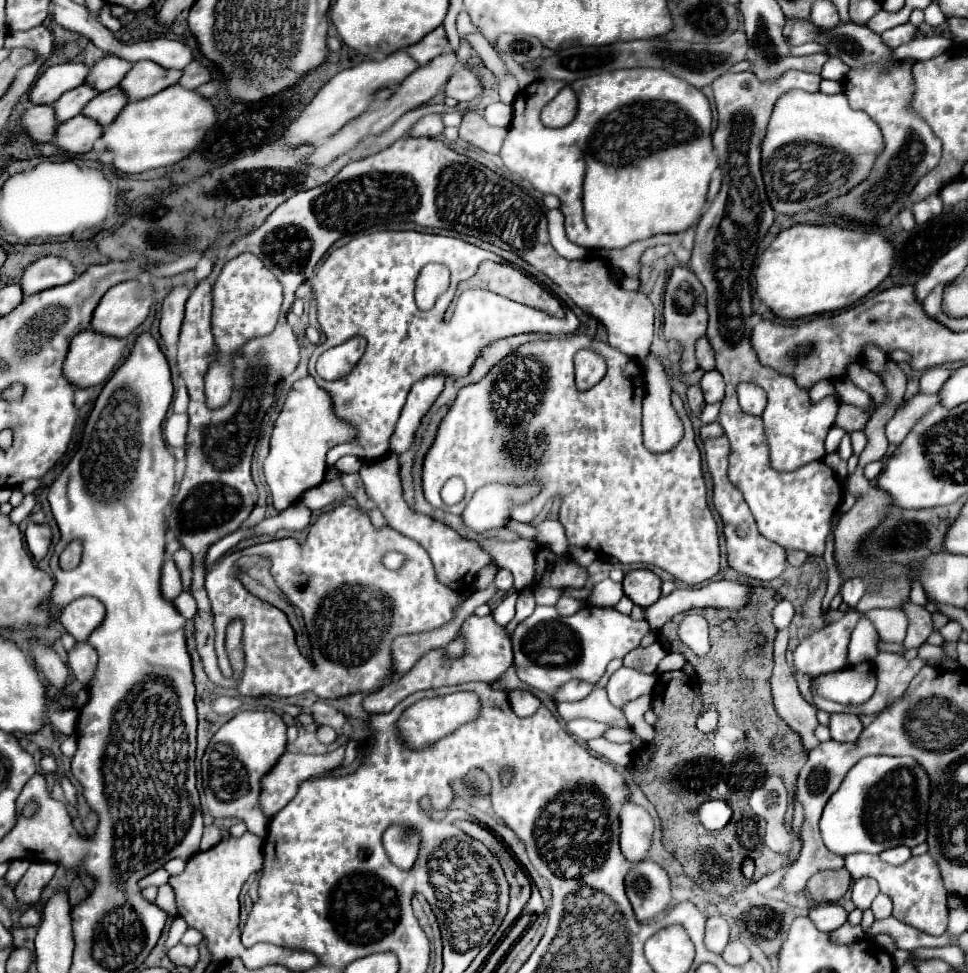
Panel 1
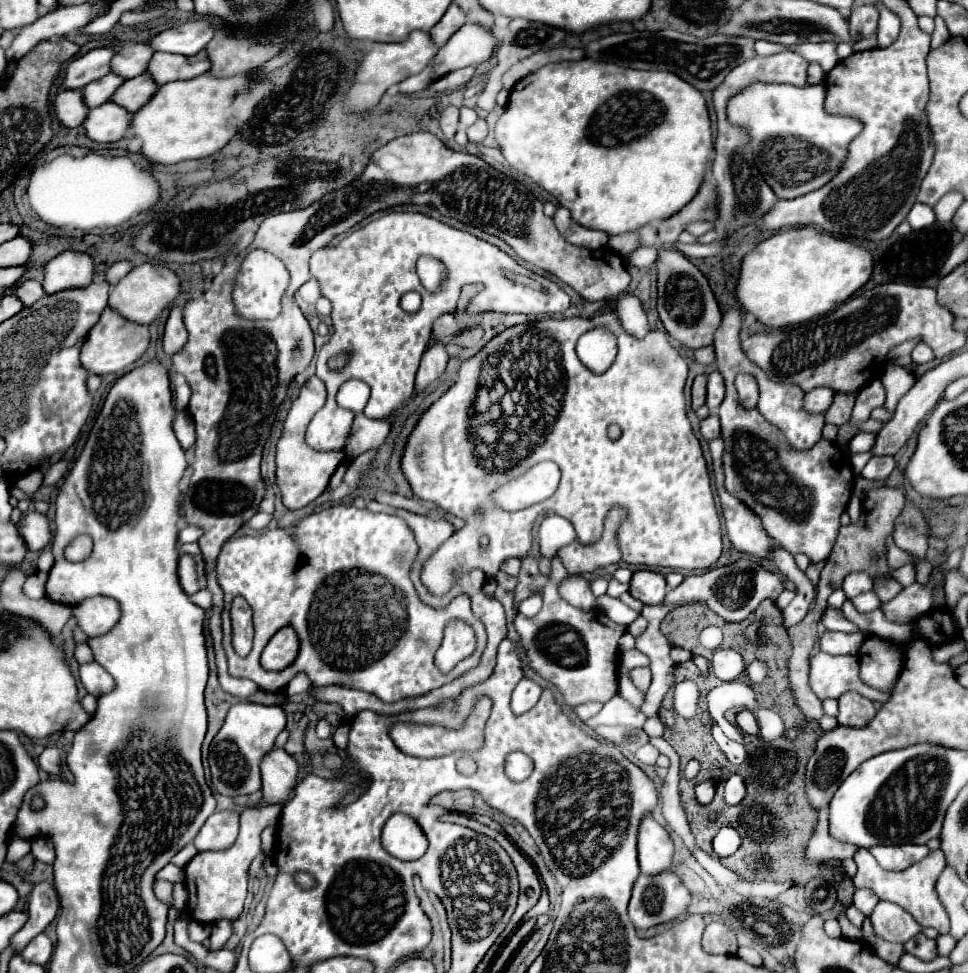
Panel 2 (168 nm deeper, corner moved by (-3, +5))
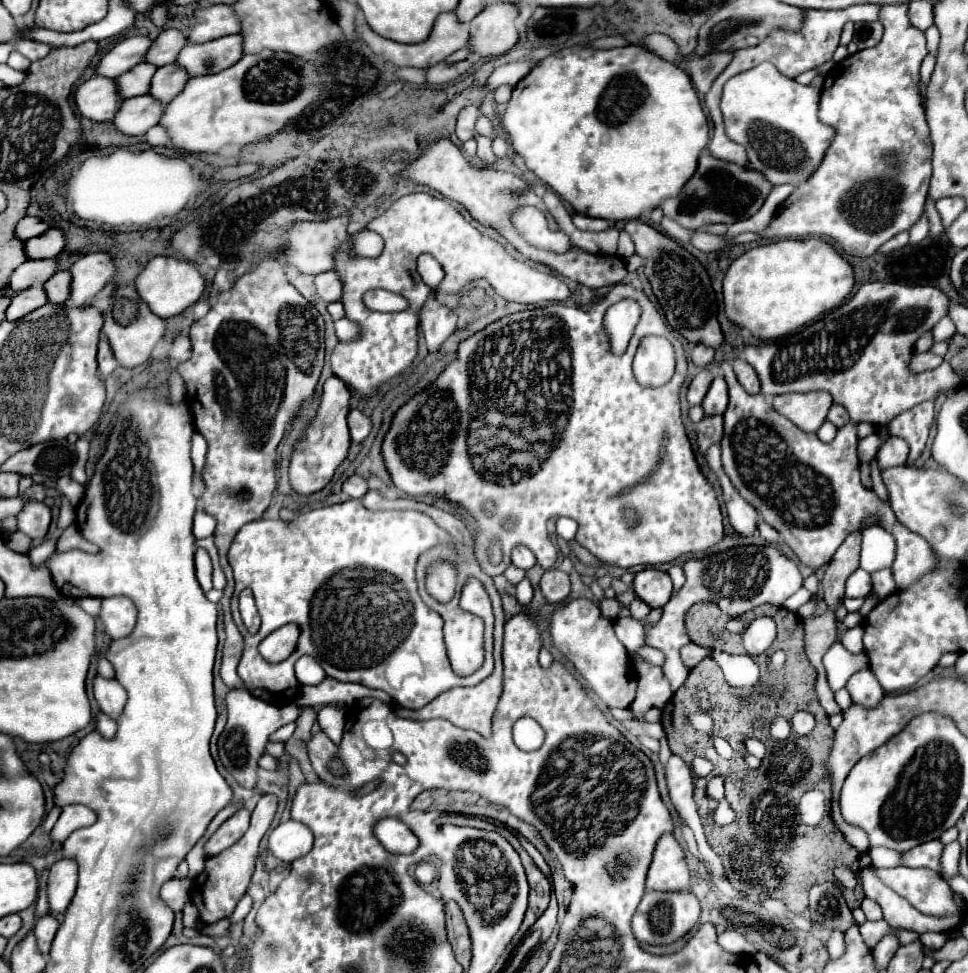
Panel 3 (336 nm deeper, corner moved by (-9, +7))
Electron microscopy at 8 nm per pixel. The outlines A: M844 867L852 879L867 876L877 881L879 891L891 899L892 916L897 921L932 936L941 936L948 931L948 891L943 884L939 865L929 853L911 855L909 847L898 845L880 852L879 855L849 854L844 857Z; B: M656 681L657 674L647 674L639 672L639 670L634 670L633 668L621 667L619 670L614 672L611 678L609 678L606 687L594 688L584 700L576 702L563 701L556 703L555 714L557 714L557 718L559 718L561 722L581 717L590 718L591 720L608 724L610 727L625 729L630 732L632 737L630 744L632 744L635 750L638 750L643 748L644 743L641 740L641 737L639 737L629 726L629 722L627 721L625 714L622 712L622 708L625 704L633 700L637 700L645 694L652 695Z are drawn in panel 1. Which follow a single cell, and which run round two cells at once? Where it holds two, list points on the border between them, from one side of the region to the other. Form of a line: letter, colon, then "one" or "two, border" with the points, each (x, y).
A: two, border (878, 855), (886, 862), (894, 864), (902, 863), (912, 855)
B: two, border (606, 687), (605, 691), (609, 701), (621, 709)

